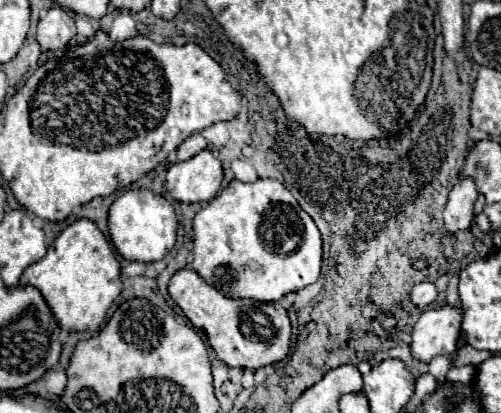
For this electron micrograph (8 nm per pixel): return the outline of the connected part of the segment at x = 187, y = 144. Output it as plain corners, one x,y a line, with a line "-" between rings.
196,132
178,146
178,160
188,160
188,158
196,156
198,152
202,152
204,148
208,148
208,142
200,132

